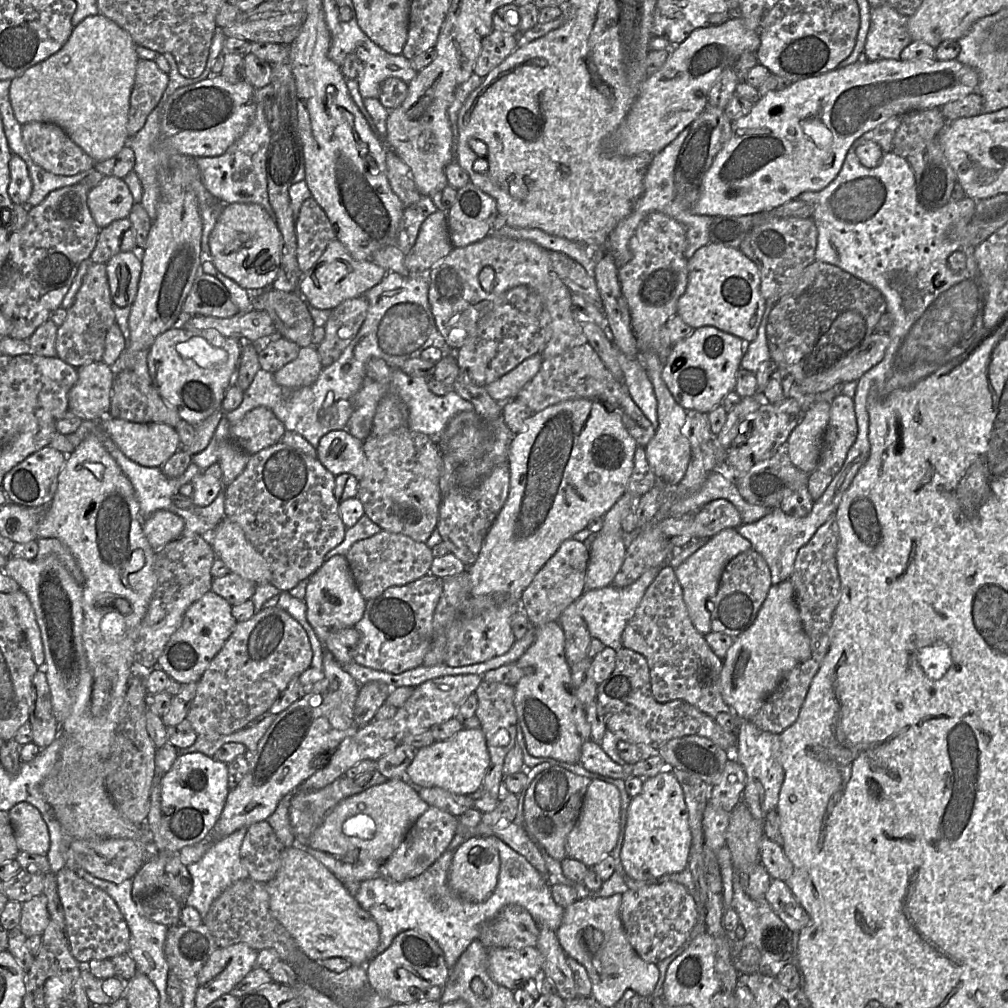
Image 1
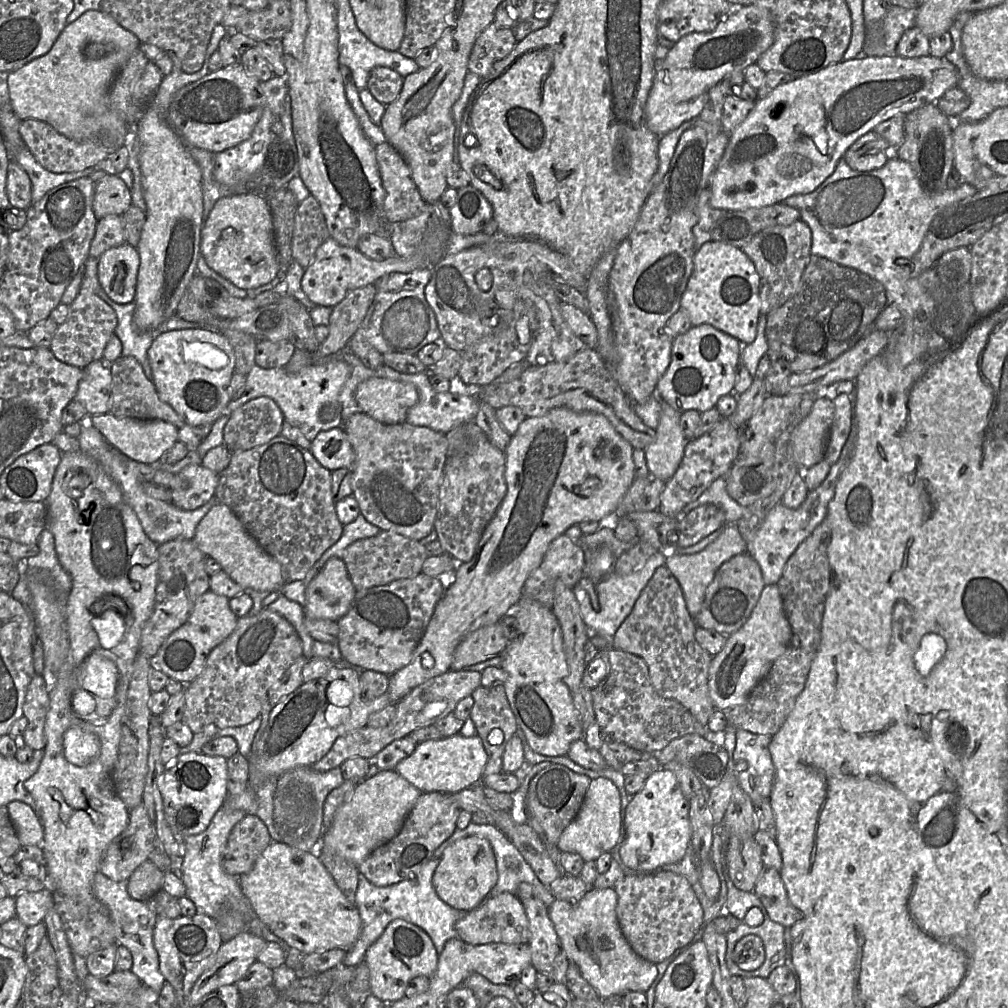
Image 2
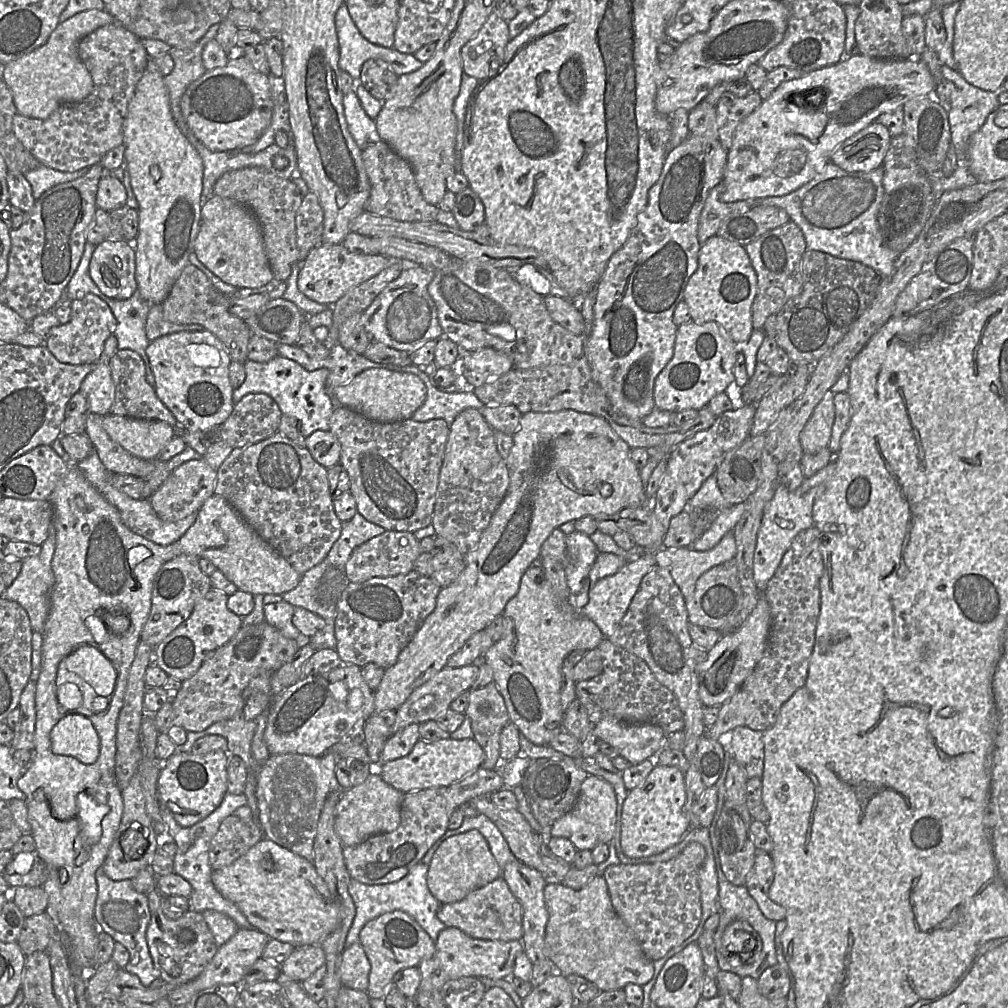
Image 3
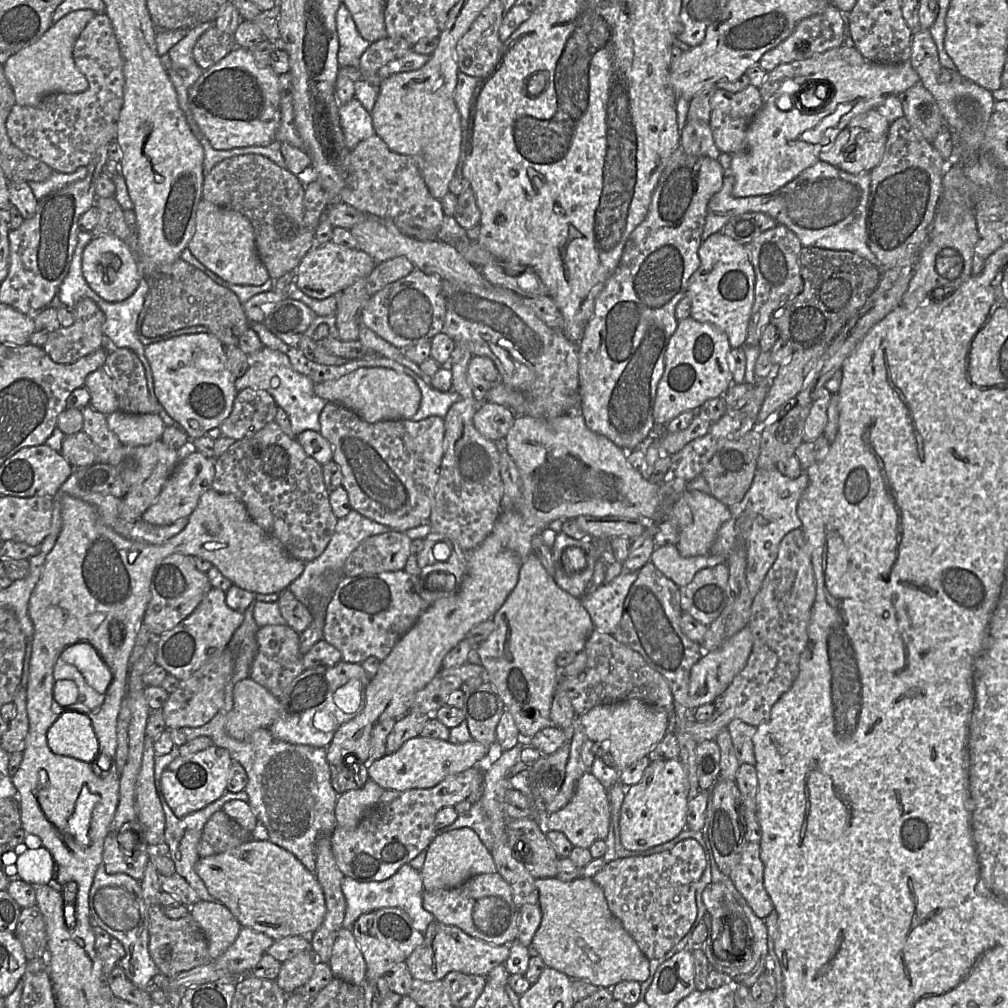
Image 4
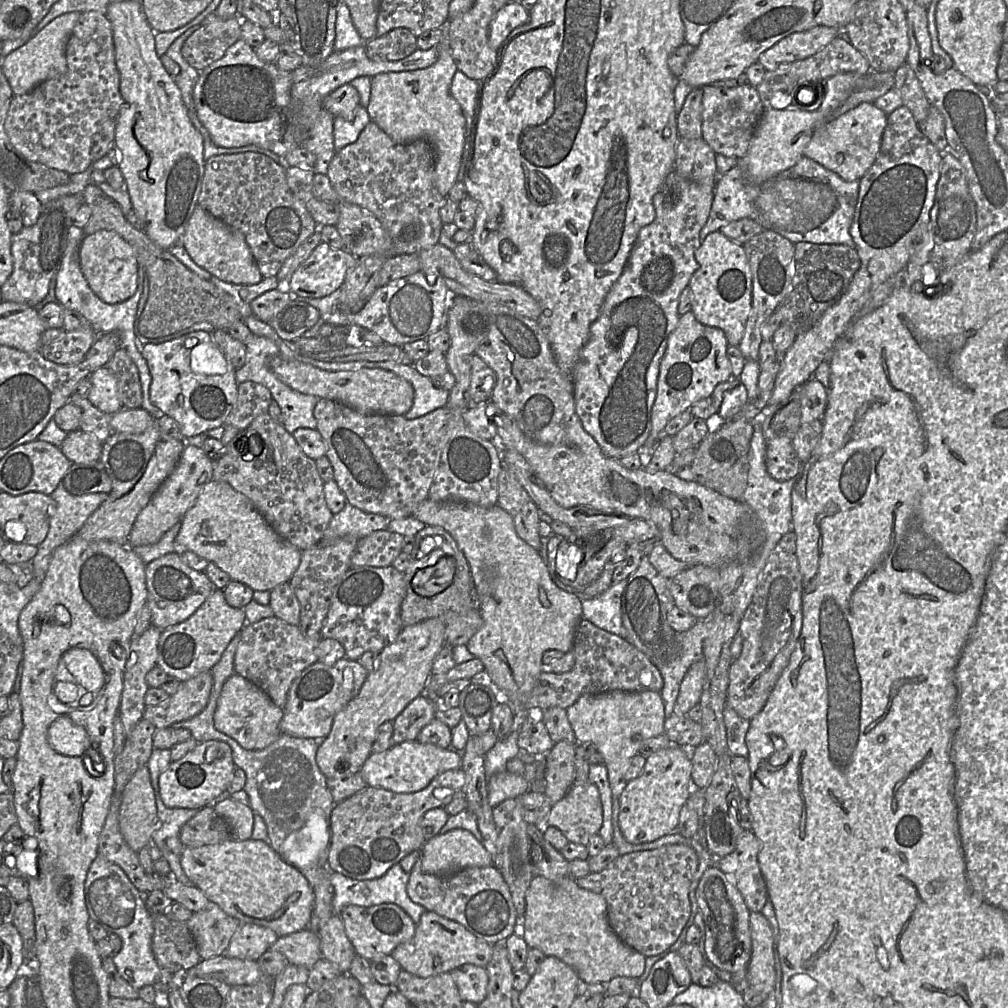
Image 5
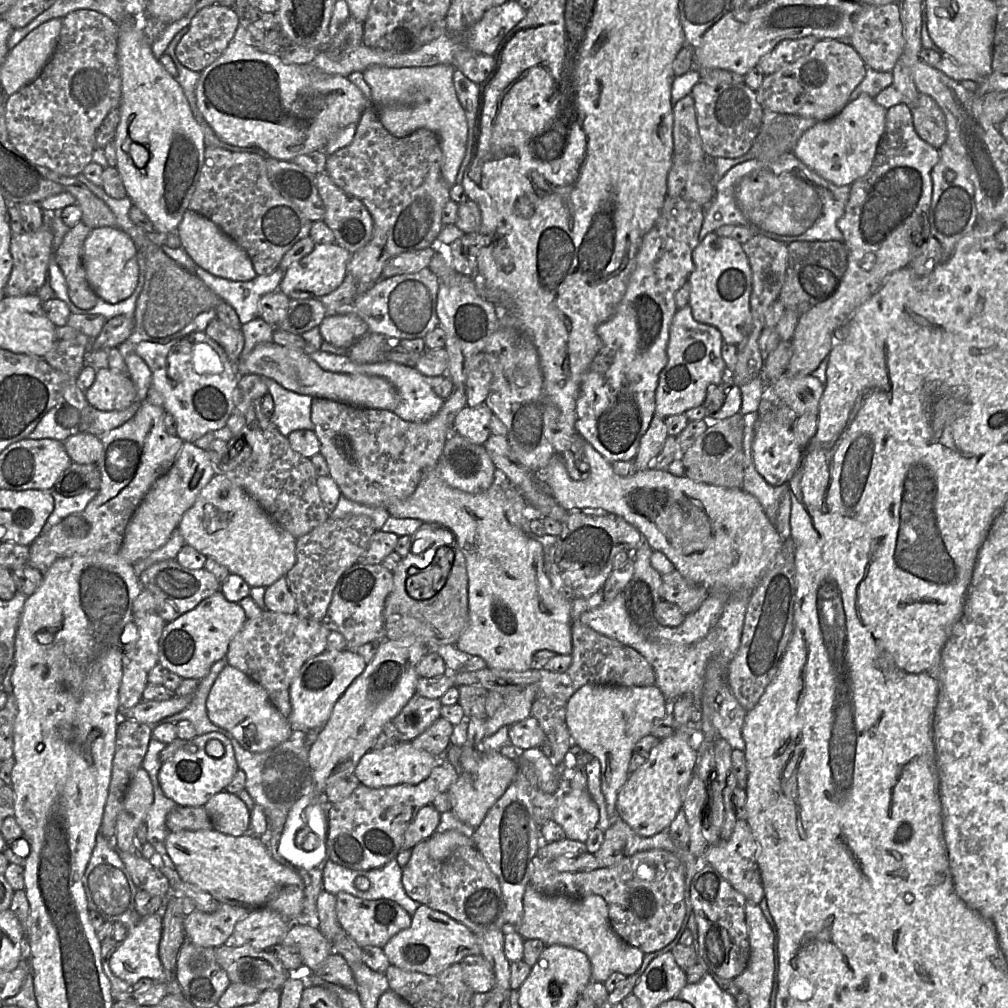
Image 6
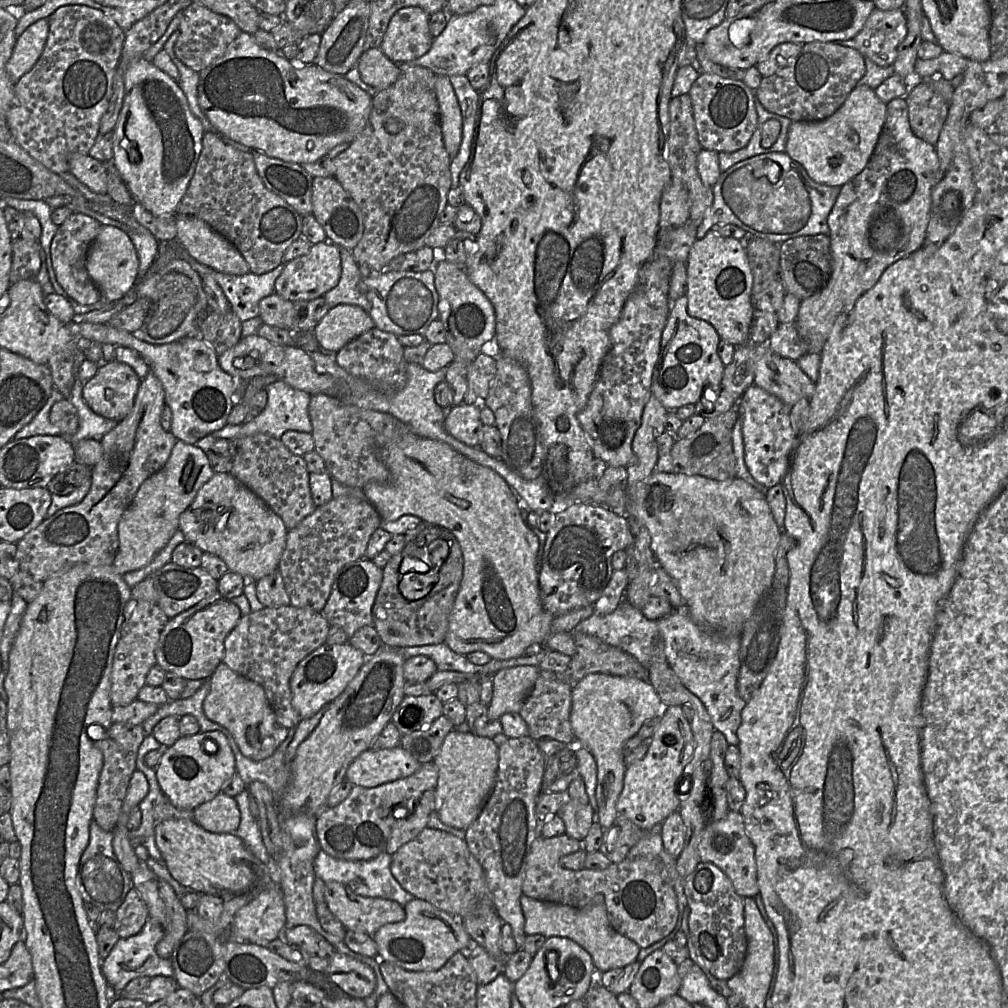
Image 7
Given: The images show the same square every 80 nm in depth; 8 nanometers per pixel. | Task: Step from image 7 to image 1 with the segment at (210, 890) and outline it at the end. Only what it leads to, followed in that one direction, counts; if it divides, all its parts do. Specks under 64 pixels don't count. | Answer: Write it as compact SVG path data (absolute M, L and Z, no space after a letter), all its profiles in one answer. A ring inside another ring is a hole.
M299 846L286 847L275 878L266 883L270 910L312 960L332 957L366 966L376 955L380 931L373 917L326 866Z

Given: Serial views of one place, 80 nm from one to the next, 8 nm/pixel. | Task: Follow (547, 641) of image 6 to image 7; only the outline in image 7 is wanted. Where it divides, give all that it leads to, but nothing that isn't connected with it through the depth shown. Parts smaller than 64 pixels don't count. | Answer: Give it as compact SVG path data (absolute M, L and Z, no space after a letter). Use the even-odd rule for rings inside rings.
M413 430L406 435L397 438L386 439L380 445L381 457L386 464L390 478L386 483L370 483L362 490L369 502L375 507L376 511L384 521L395 521L403 515L414 515L422 521L441 527L449 531L457 539L463 555L463 578L457 593L452 612L449 617L449 629L444 643L454 652L467 655L471 652L482 651L488 654L491 659L507 660L518 658L524 655L525 650L532 644L538 643L569 657L573 657L576 652L572 633L560 632L552 633L551 625L554 615L548 612L541 600L539 587L539 550L540 543L537 536L533 533L521 514L521 503L514 490L507 484L505 479L490 467L486 467L467 458L463 454L453 449L443 441L419 436Z

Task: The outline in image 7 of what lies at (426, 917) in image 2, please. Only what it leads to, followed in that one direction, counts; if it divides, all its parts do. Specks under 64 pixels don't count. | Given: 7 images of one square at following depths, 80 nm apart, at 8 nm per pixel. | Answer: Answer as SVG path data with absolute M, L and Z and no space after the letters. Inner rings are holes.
M321 848L312 860L316 877L324 882L336 881L347 884L358 895L389 899L404 906L415 897L403 889L393 876L390 869L391 861L392 855L387 852L382 852L369 860L344 860L329 855Z

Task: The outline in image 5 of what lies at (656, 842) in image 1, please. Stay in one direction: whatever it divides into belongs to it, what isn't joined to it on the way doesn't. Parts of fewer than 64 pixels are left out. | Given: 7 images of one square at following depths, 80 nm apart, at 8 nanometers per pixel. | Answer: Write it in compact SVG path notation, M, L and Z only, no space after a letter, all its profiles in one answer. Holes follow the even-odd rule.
M672 744L651 754L641 774L625 783L619 797L619 827L625 840L632 844L641 844L676 832L680 810L691 793L691 752Z

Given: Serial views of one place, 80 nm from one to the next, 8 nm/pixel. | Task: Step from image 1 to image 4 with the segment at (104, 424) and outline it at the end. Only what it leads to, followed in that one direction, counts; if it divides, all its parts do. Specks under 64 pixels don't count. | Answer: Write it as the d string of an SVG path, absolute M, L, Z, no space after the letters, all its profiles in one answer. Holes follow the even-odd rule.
M119 409L107 415L107 426L122 445L142 446L160 440L166 424L156 413L130 414Z

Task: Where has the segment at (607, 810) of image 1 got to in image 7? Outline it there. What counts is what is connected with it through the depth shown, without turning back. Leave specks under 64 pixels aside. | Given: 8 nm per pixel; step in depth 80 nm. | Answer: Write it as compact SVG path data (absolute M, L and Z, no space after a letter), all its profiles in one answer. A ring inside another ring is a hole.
M565 795L565 802L563 803L563 805L561 806L561 808L559 809L559 811L556 814L562 819L562 821L565 825L565 835L567 835L579 842L582 842L585 840L591 825L594 823L594 810L591 807L591 805L590 804L584 805L577 801L566 800L566 795Z

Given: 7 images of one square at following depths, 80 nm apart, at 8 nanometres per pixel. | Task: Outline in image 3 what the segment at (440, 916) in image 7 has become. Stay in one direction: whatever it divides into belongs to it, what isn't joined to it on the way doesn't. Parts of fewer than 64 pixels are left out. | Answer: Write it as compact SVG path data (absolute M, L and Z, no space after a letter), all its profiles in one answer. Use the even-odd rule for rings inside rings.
M446 927L438 935L434 955L418 965L421 982L418 991L441 990L443 985L462 977L488 978L492 980L511 979L516 956L523 952L520 940L493 941L470 937L455 927Z

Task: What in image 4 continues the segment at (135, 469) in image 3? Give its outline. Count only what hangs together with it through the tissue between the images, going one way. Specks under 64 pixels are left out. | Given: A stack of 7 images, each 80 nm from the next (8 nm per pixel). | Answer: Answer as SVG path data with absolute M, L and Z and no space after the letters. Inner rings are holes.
M90 404L80 409L83 415L82 431L93 441L97 451L96 463L109 463L111 455L122 445L107 426L107 416Z

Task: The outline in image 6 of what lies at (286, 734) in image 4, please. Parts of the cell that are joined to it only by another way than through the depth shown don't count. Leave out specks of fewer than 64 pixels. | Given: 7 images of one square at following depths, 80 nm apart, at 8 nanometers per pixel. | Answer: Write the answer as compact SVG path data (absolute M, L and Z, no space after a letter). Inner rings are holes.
M326 649L323 653L308 659L290 684L292 710L287 720L292 730L307 732L311 729L322 729L329 720L335 703L365 670L366 665L361 655L348 649Z

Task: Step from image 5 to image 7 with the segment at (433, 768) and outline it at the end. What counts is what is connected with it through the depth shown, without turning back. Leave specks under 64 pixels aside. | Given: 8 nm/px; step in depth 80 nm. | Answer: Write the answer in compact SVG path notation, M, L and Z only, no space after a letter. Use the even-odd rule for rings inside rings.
M400 745L387 749L367 749L348 766L345 779L353 785L372 788L406 778L422 764Z

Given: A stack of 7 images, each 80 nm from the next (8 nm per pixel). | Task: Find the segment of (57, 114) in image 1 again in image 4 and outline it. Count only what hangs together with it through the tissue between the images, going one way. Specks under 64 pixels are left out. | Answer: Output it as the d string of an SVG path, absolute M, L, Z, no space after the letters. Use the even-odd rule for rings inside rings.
M90 9L76 10L55 22L35 43L12 54L4 66L16 104L36 106L52 93L80 93L88 88L86 77L78 70L73 59L74 44L88 22L97 13Z

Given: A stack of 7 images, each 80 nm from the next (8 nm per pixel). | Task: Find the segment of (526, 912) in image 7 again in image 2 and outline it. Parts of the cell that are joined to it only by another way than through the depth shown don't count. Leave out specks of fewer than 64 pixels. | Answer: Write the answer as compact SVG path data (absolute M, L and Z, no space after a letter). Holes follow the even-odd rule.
M590 887L575 903L555 899L548 908L566 957L578 966L601 999L623 991L646 993L658 974L657 965L637 955L626 940L616 914L617 903L613 888Z

